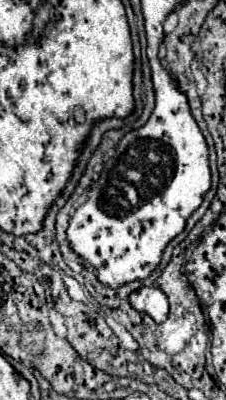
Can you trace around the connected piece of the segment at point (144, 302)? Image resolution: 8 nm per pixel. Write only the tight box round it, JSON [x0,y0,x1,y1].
[129,286,169,324]

